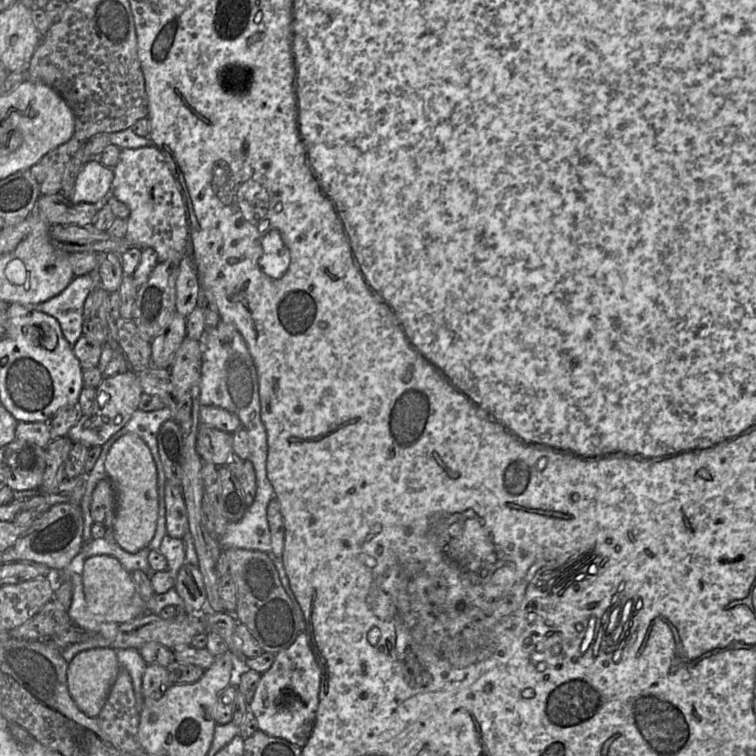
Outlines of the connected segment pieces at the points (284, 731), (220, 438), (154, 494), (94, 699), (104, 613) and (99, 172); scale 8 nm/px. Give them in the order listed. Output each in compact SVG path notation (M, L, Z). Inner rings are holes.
M304 631L287 649L277 653L272 666L263 674L249 704L257 719L258 730L283 738L301 748L307 743L316 719L319 704L321 669Z
M200 423L196 440L196 452L204 462L217 467L225 465L233 452L233 436Z
M133 433L121 436L109 450L105 472L116 493L116 515L111 527L115 541L126 551L136 553L153 539L159 511L157 467L146 442Z
M100 647L81 651L69 662L67 686L78 708L88 717L97 717L106 703L110 689L114 684L120 665L117 650L112 647Z
M95 555L80 560L80 570L88 611L95 617L122 624L148 612L147 601L140 595L131 573L110 555Z
M98 158L91 159L77 176L70 201L98 205L103 203L110 194L113 178L112 168L104 166Z

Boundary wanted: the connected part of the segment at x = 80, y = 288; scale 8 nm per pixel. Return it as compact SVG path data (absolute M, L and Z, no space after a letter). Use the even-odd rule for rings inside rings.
M94 274L75 276L64 291L35 307L56 318L63 335L74 346L82 336L84 303L95 288Z

